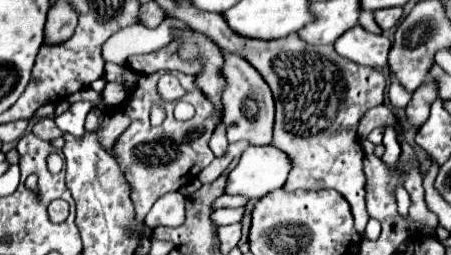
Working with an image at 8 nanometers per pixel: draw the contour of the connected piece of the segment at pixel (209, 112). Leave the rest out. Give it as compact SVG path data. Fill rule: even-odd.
M152 72L148 76L140 76L136 82L136 88L122 102L120 110L130 118L130 126L116 138L116 142L110 150L110 154L116 158L122 174L124 174L126 182L130 184L130 198L132 198L132 204L136 210L136 222L144 222L144 216L148 214L148 210L160 196L186 186L214 158L212 150L208 148L208 140L216 128L216 120L218 120L216 110L204 98L204 94L196 88L192 76L182 74L182 72L168 72L180 80L182 88L186 88L184 100L196 108L196 114L192 120L178 122L172 114L174 104L162 104L158 98L156 82L158 82L160 74L164 74L164 72ZM154 104L162 104L166 110L166 118L164 118L162 126L156 126L156 128L150 126L150 110Z

